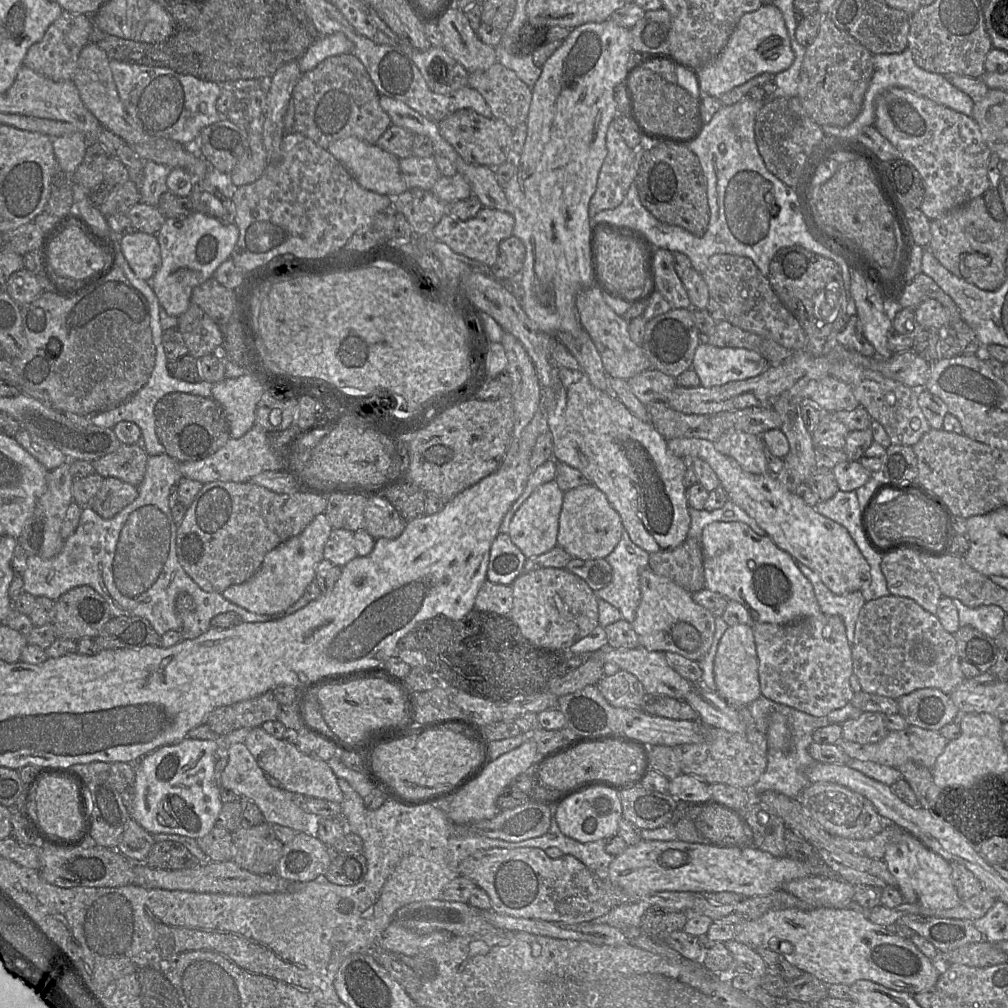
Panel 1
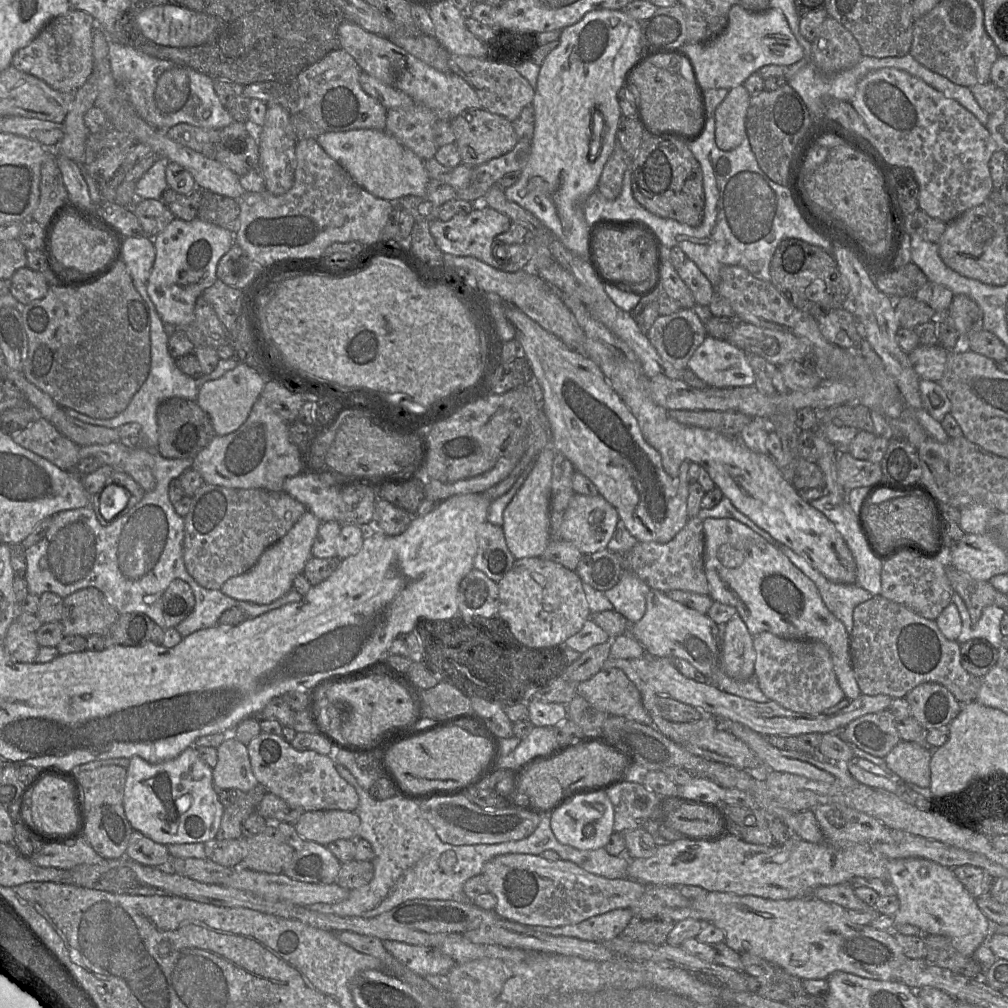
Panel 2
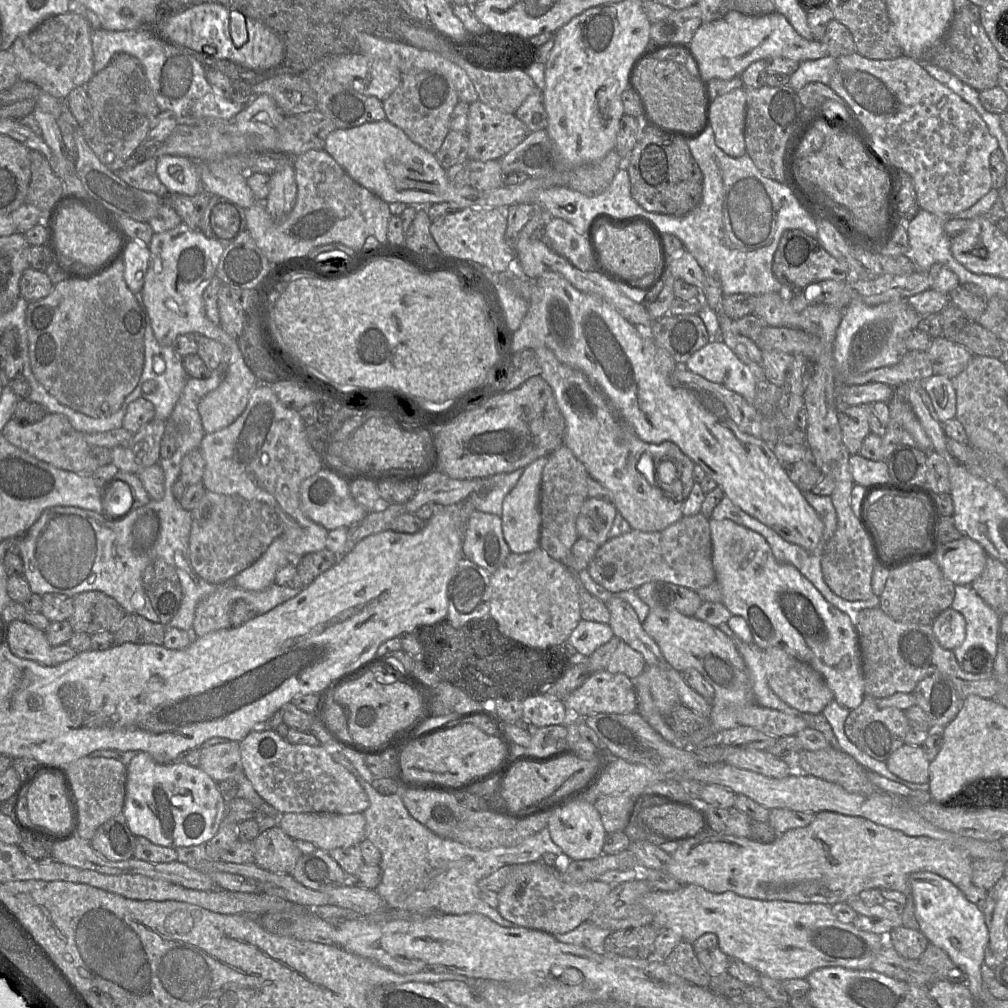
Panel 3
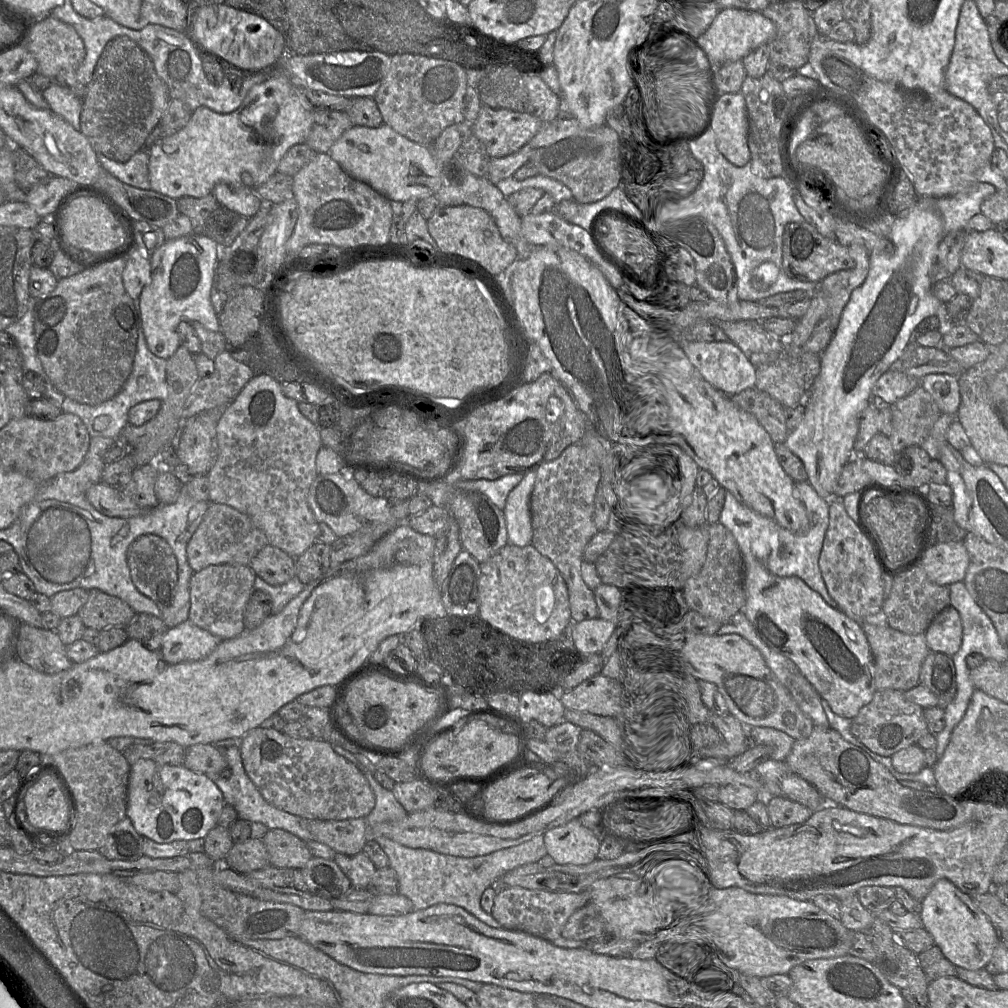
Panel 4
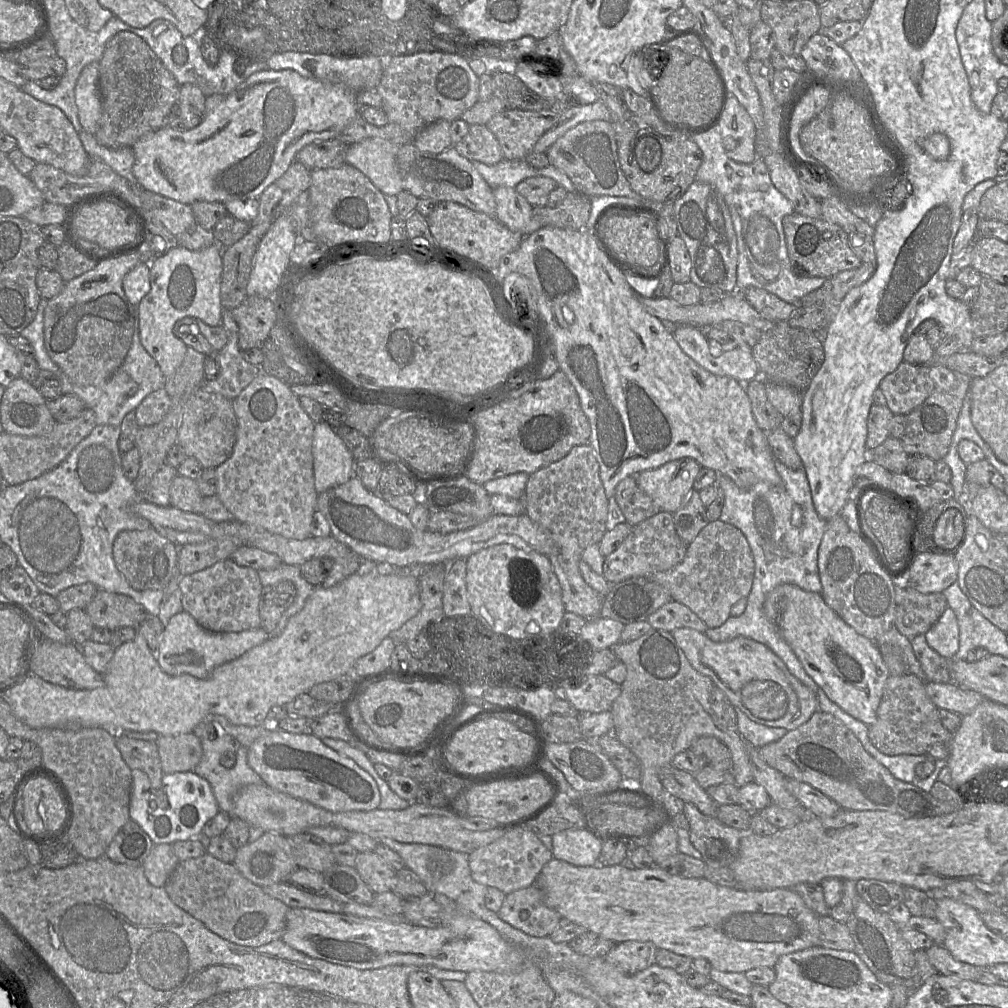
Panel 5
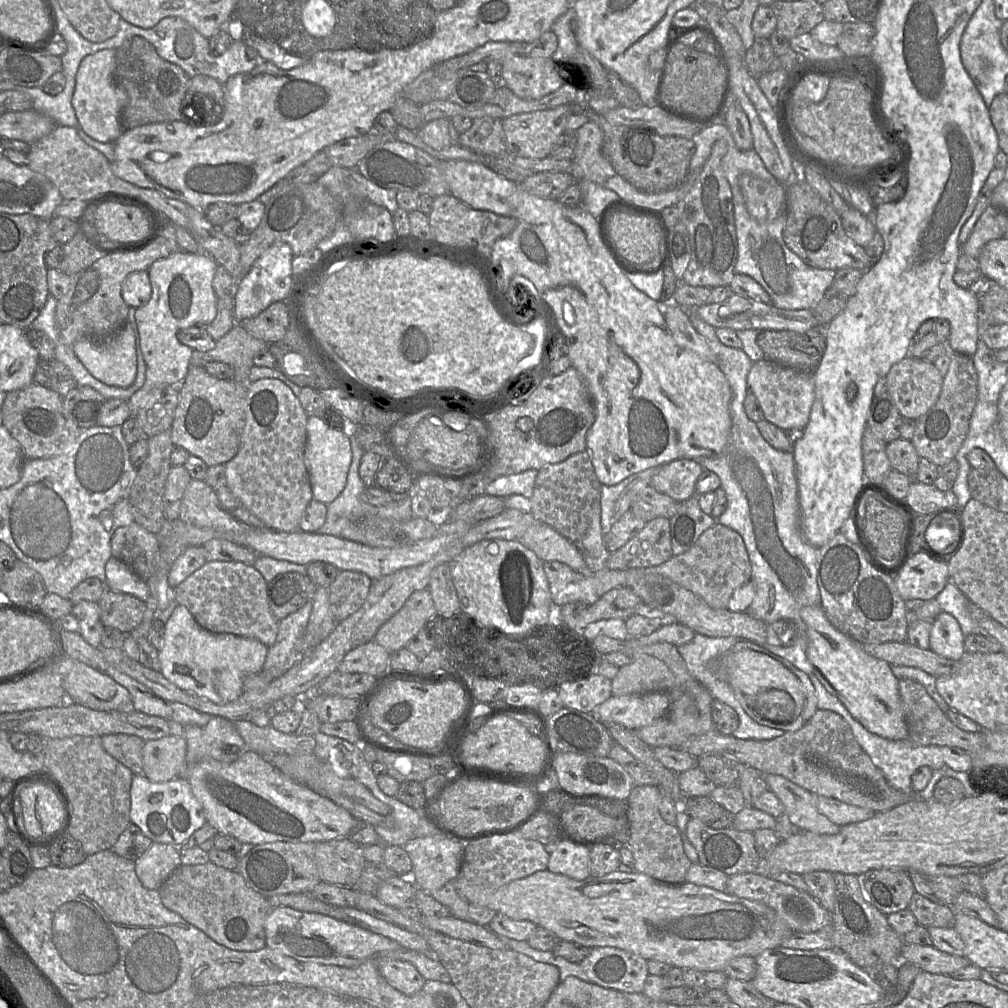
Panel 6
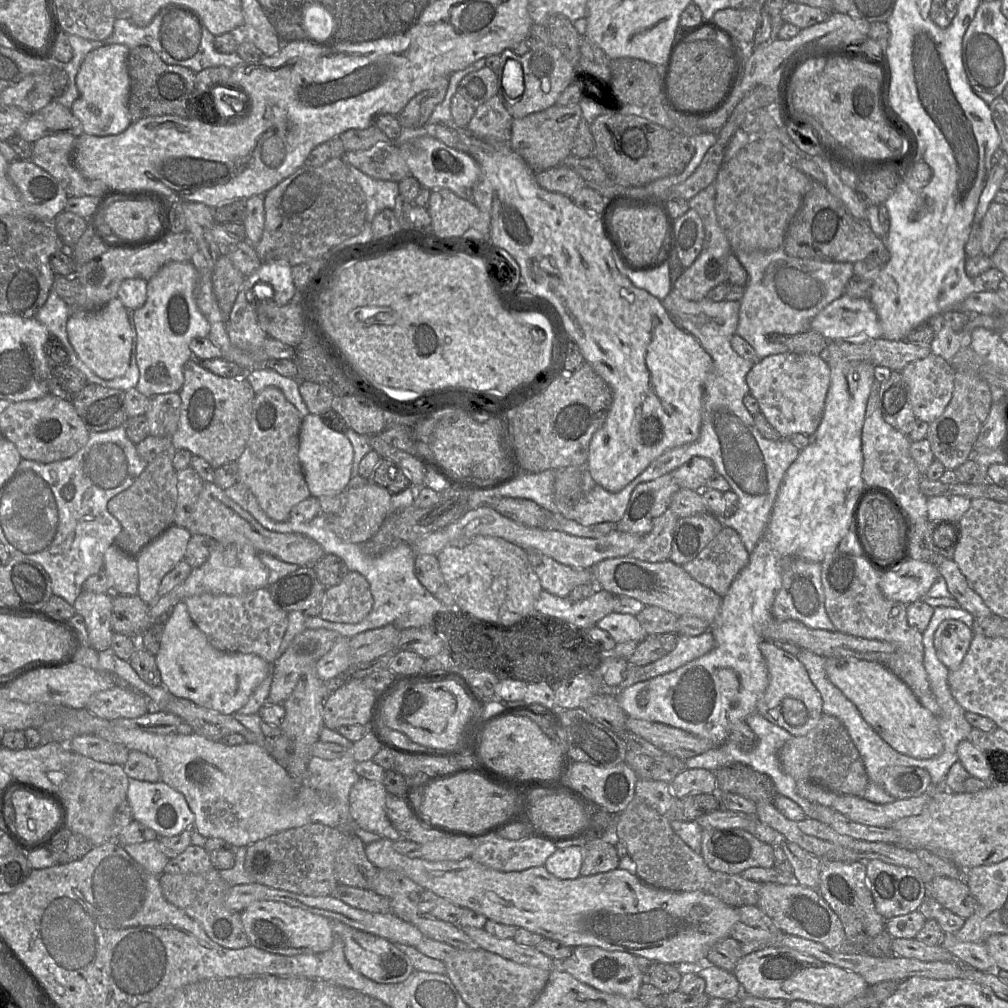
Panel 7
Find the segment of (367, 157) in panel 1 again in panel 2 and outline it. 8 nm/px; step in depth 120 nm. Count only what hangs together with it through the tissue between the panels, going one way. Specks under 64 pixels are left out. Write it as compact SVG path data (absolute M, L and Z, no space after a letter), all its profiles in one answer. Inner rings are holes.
M353 129L324 132L318 135L316 141L347 171L355 183L377 198L395 203L404 196L421 196L426 192L430 177L425 168L425 160L403 146L386 130Z

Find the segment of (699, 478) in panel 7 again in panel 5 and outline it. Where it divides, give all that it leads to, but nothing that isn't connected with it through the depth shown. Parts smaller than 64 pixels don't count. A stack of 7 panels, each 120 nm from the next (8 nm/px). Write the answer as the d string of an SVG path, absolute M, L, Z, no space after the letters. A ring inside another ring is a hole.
M693 458L669 461L635 476L637 485L661 509L675 513L694 490L694 481L701 465Z

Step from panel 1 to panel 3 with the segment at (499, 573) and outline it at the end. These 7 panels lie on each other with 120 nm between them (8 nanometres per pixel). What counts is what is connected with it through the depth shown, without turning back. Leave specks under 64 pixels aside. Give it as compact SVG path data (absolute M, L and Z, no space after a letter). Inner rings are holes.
M475 510L466 523L462 551L465 558L484 568L489 574L494 573L510 554L510 549L503 537L501 518Z

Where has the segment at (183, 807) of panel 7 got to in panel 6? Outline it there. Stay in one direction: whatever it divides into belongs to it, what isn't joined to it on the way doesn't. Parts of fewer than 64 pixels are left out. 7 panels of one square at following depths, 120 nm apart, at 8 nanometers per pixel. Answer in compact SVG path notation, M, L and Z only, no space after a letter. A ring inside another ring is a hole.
M133 775L130 787L130 821L138 826L143 834L153 842L182 846L184 842L205 822L206 817L201 803L192 792L188 780L179 775L166 782L152 782L146 776Z

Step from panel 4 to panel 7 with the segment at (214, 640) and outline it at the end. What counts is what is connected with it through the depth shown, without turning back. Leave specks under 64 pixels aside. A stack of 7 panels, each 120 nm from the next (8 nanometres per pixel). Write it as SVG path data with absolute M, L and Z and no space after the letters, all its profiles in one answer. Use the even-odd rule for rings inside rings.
M179 602L173 607L173 613L165 624L160 650L155 657L162 676L162 685L172 694L223 714L234 715L237 713L248 702L253 691L271 672L271 664L256 654L230 653L213 647L207 636L192 620L185 602Z

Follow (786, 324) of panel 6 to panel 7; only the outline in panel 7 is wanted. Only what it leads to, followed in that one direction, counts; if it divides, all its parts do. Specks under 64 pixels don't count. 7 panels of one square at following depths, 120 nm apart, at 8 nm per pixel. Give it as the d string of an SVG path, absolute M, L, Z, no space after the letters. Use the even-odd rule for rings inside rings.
M843 294L822 309L811 321L810 329L822 334L827 340L844 340L856 336L866 336L872 339L882 338L882 329L875 309L868 298L853 298Z

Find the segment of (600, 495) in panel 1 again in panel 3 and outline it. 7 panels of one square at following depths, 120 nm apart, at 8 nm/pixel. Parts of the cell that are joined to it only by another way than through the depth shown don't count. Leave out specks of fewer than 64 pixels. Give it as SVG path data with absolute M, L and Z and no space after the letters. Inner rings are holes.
M588 498L576 520L579 538L586 538L598 546L603 545L609 539L609 532L617 513L612 503Z

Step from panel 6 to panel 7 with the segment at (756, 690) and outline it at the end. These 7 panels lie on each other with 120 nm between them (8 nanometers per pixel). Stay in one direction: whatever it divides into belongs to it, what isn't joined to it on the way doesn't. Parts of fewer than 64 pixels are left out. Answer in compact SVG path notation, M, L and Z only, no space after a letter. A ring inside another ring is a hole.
M762 641L760 651L765 659L769 683L757 704L756 712L793 737L805 736L814 729L823 713L823 701L804 665L797 656L781 649L776 643Z

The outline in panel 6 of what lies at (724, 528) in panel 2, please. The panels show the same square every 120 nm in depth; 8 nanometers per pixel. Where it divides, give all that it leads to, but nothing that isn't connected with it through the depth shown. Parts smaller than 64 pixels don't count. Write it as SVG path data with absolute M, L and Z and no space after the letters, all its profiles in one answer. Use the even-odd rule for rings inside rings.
M821 605L803 607L800 618L807 629L807 658L827 691L837 697L869 732L889 740L907 739L909 731L899 694L899 679L894 676L891 665L869 655L862 643L837 630Z

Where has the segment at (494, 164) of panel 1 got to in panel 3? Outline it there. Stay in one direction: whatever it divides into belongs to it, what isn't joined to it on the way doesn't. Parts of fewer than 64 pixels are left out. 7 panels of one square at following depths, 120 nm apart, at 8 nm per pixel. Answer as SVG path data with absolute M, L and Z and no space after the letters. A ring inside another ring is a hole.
M478 99L469 105L466 133L469 139L468 159L486 162L489 160L499 160L520 144L530 132L515 114L508 114L493 109Z

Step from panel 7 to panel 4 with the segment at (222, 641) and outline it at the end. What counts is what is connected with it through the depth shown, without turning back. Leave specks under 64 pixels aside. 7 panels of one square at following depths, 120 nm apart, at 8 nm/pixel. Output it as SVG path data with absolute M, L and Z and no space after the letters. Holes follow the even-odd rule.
M217 564L194 572L190 579L189 620L222 640L240 635L245 631L244 611L255 591L255 579L249 565Z

